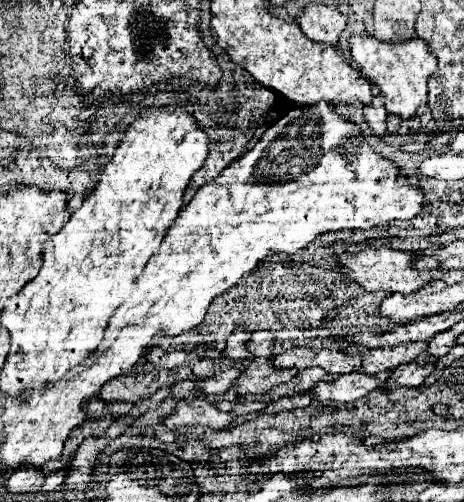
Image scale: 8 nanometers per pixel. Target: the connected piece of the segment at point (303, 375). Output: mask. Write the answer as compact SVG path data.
M310 367L304 368L303 370L299 370L297 374L297 380L294 382L290 381L287 386L285 384L285 388L293 390L293 395L298 392L307 392L318 383L318 381L324 381L324 379L334 379L334 375L328 375L324 369L321 367Z

